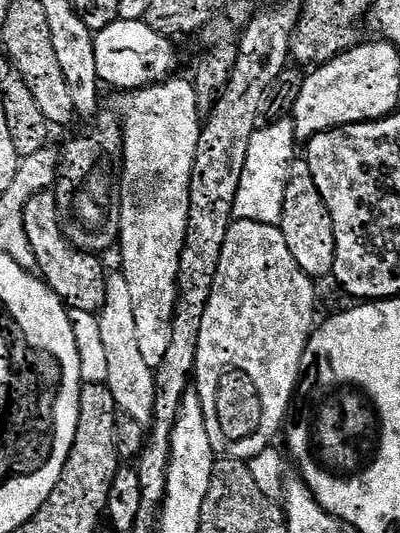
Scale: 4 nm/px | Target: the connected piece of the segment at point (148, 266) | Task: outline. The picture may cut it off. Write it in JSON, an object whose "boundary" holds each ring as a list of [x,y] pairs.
{"boundary":[[[178,77],[129,91],[123,98],[124,104],[118,110],[124,132],[124,172],[120,179],[118,175],[118,252],[124,262],[122,272],[129,286],[136,320],[168,321],[176,308],[176,278],[186,241],[190,181],[202,116],[198,113],[192,83]]]}

